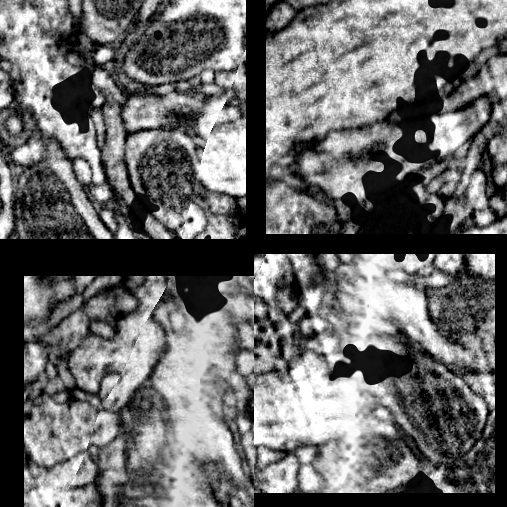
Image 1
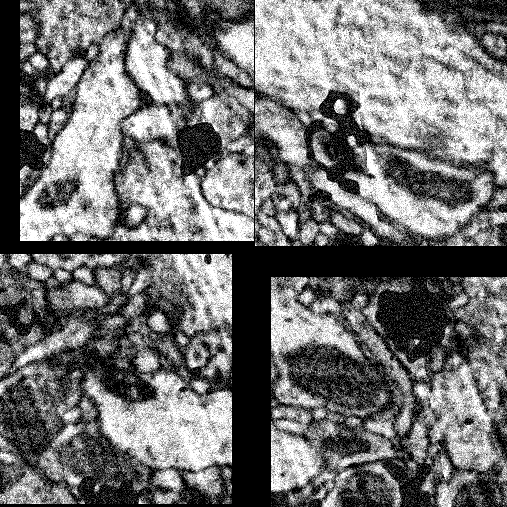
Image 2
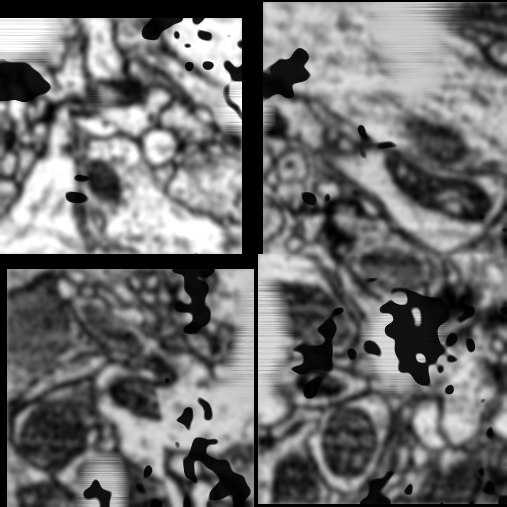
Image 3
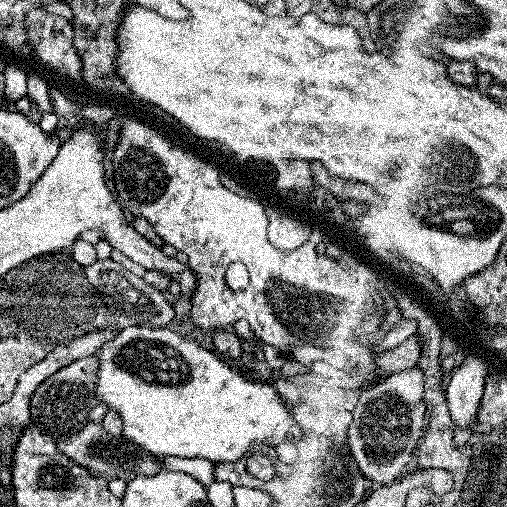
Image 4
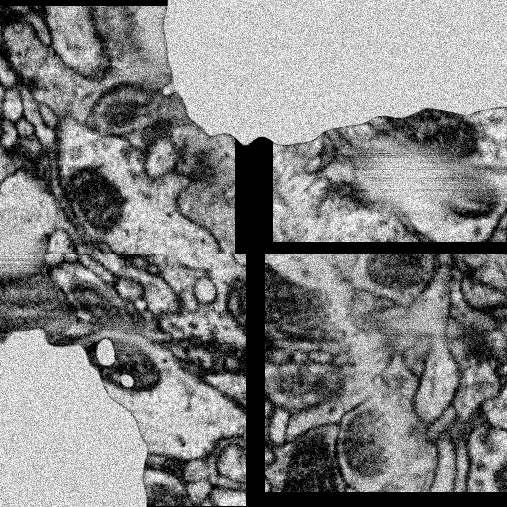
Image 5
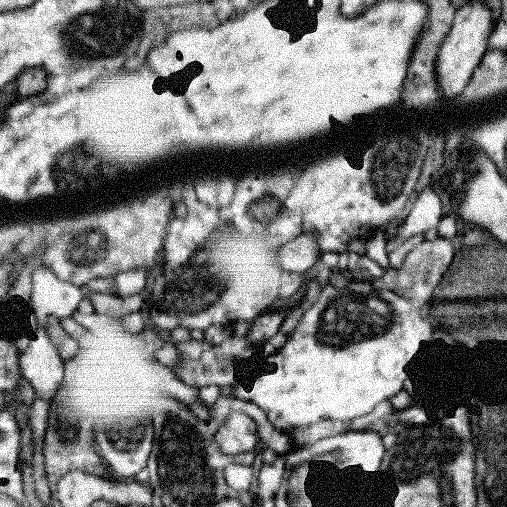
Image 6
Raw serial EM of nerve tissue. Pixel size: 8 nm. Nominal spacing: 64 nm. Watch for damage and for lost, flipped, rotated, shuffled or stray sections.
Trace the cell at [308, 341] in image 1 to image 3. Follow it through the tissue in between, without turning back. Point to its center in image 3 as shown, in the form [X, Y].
[93, 313]

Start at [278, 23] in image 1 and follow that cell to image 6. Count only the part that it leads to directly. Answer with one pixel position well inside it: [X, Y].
[27, 85]

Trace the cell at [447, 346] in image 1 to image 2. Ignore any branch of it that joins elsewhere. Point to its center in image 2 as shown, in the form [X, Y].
[63, 302]

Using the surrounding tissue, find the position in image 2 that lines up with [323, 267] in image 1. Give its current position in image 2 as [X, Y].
[149, 287]

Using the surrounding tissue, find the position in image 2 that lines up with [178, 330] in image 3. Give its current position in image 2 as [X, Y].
[155, 344]

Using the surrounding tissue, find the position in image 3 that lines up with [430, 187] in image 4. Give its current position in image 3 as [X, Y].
[424, 168]

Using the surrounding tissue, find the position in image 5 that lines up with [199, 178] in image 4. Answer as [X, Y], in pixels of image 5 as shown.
[152, 202]

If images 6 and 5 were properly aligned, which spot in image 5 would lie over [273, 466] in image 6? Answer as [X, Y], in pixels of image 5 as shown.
[202, 492]

